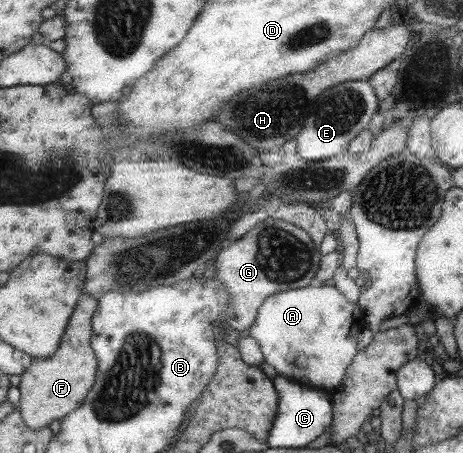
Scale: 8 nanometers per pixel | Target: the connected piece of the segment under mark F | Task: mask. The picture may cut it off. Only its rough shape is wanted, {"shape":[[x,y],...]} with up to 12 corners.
{"shape":[[85,294],[59,347],[22,375],[17,409],[57,427],[95,377],[97,298]]}

